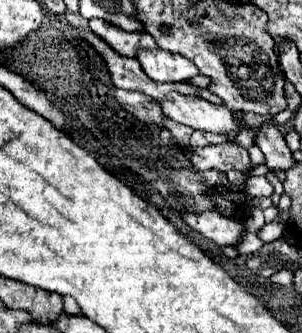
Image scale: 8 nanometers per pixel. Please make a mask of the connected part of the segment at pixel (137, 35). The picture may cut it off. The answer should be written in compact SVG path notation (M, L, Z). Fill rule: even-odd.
M93 18L89 22L89 28L101 36L101 40L105 40L111 48L115 48L115 52L123 52L123 56L135 56L139 50L155 50L157 44L155 40L151 40L151 36L147 36L147 32L127 32L121 28L111 26L105 20Z

